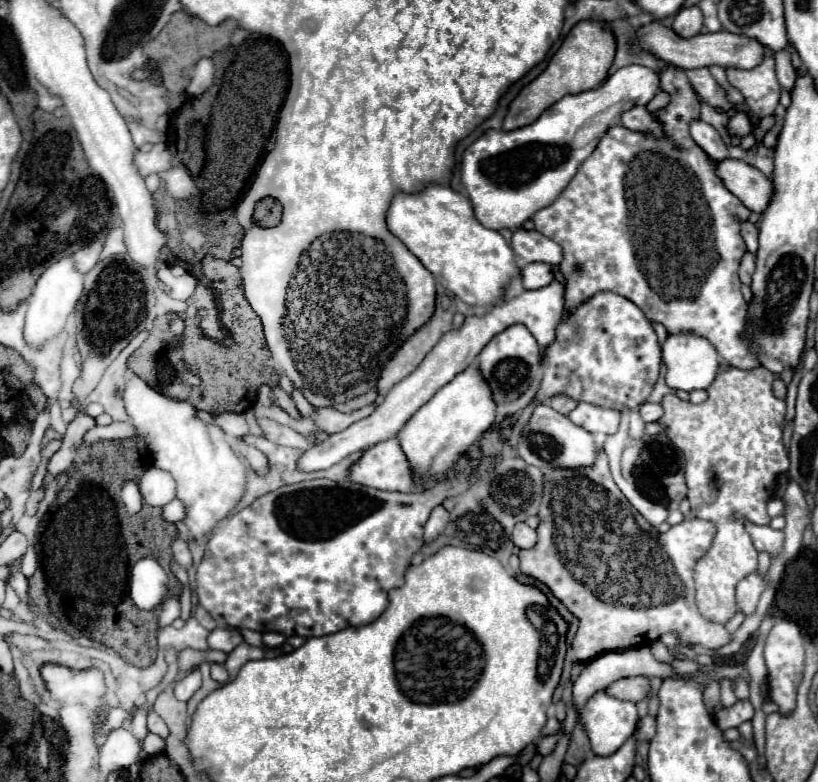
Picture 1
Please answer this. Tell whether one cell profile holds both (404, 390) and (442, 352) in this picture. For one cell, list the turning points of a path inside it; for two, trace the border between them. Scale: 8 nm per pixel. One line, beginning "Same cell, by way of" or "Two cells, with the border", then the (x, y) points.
Same cell, by way of (426, 374)

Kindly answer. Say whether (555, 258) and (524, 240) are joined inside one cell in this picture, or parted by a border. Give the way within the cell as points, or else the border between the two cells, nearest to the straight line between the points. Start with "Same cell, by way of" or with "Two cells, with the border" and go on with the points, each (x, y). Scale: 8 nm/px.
Same cell, by way of (533, 256), (519, 249), (516, 242)

